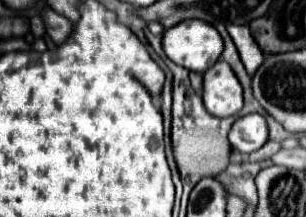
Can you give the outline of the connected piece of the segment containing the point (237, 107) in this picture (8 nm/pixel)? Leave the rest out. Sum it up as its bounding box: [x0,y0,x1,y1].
[203,59,243,117]

